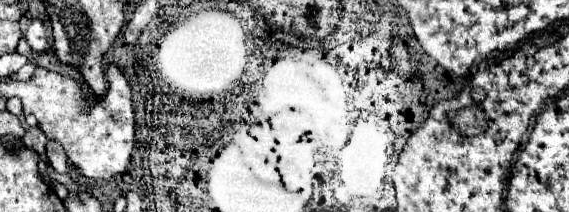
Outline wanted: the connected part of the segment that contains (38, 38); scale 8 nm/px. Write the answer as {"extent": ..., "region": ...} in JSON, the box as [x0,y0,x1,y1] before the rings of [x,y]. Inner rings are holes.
{"extent":[26,18,48,52],"region":[[[38,18],[30,20],[30,26],[26,30],[26,40],[32,46],[34,52],[44,52],[48,48],[48,38],[46,38],[46,28],[44,22]]]}

